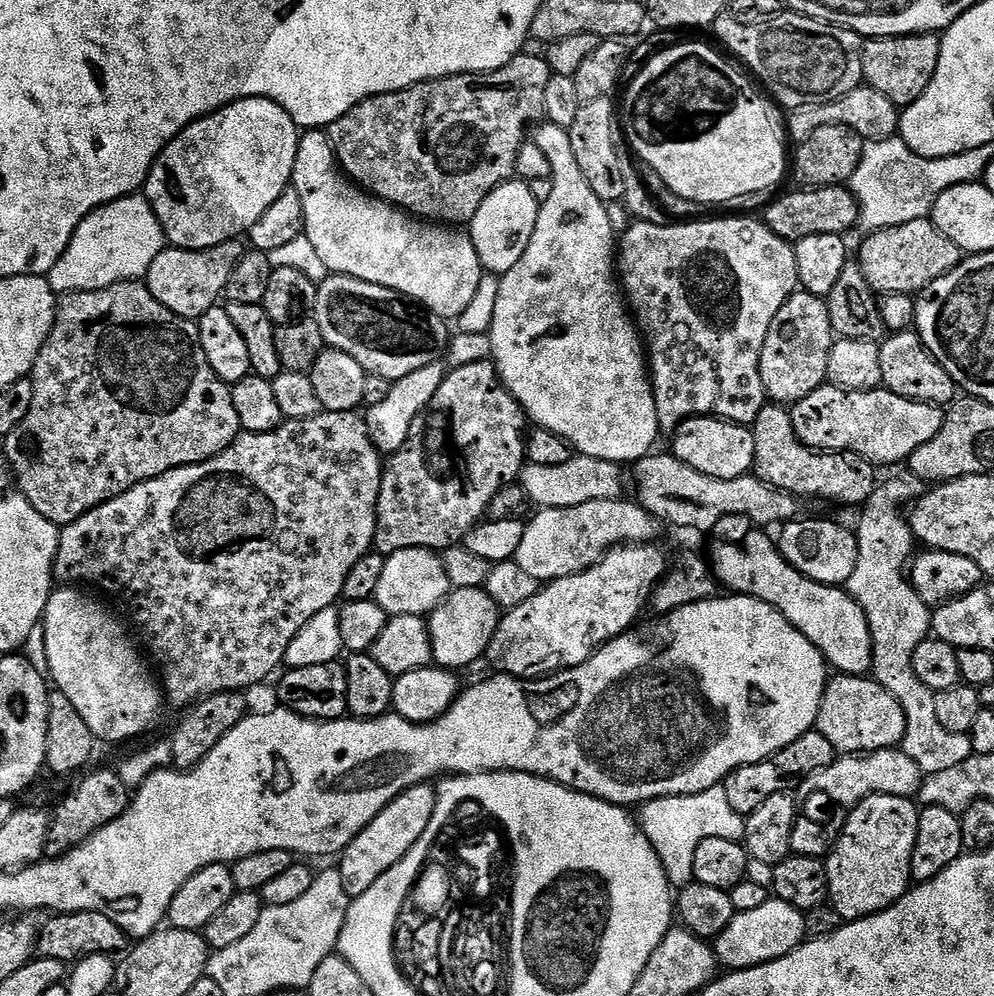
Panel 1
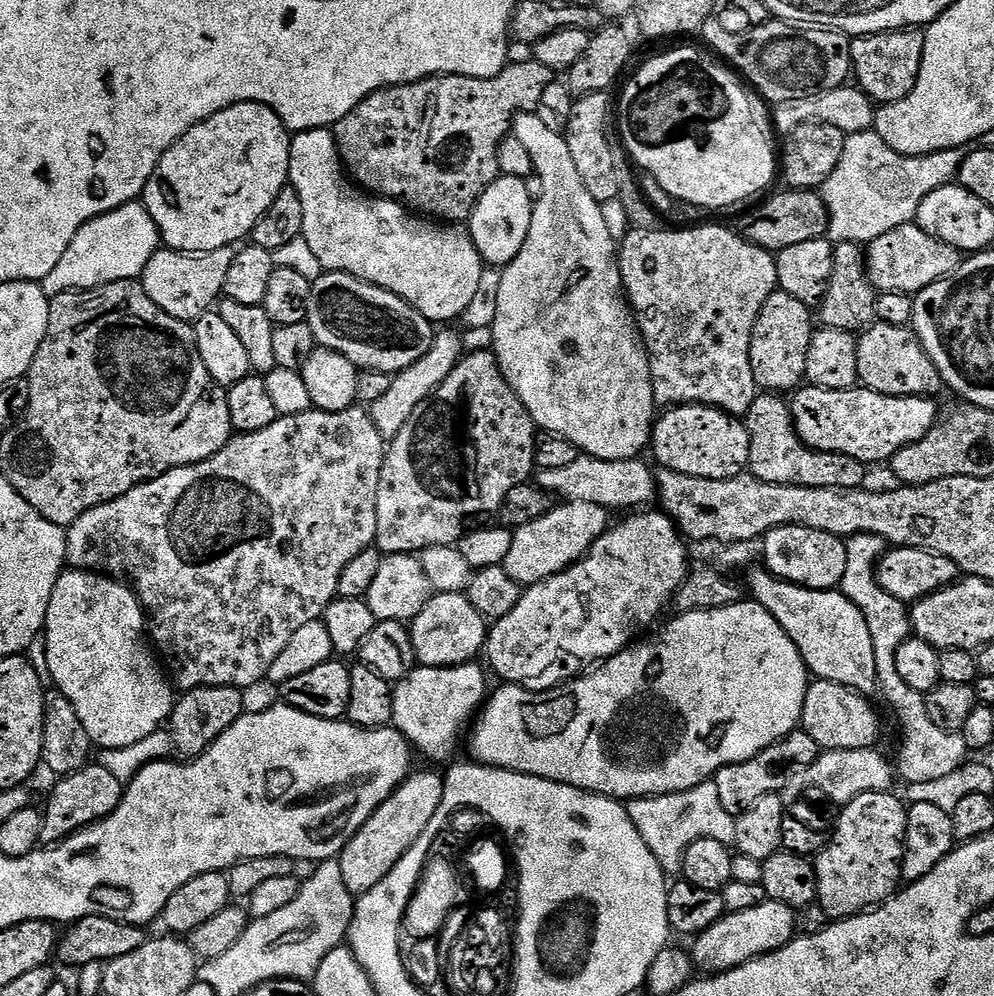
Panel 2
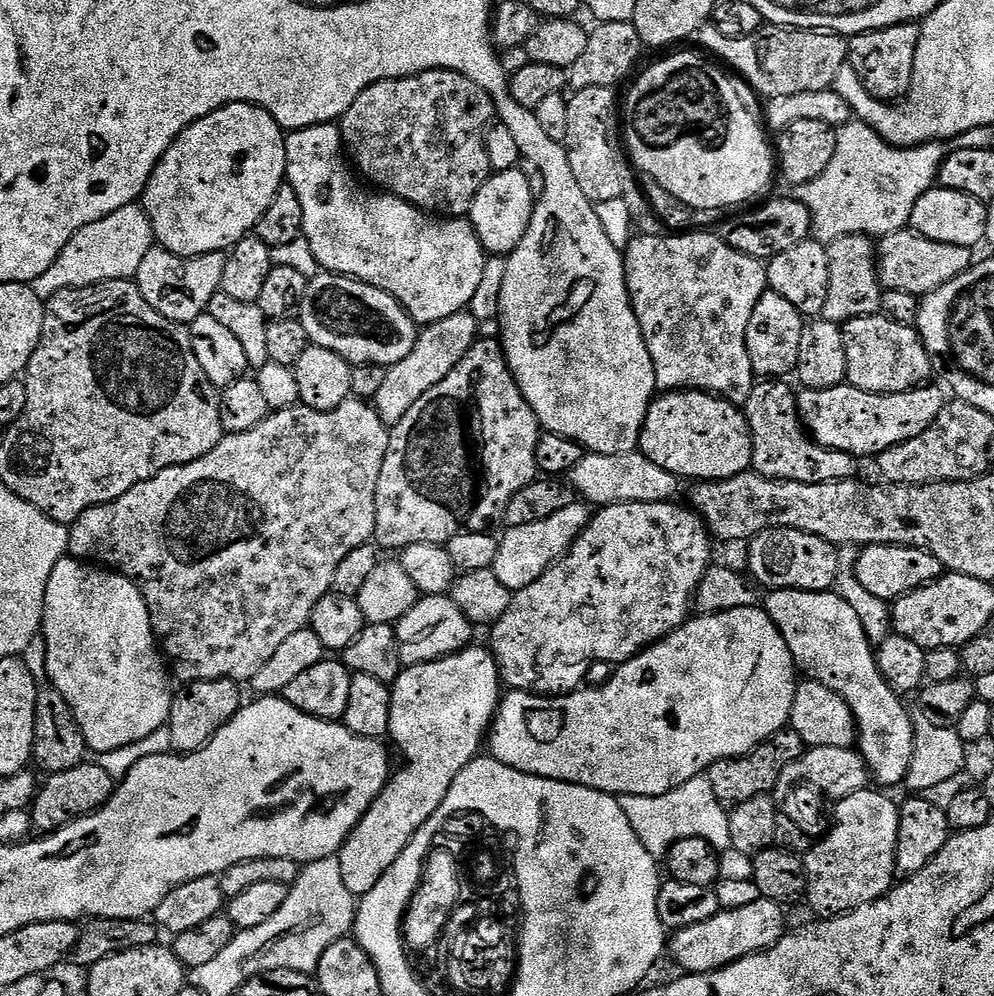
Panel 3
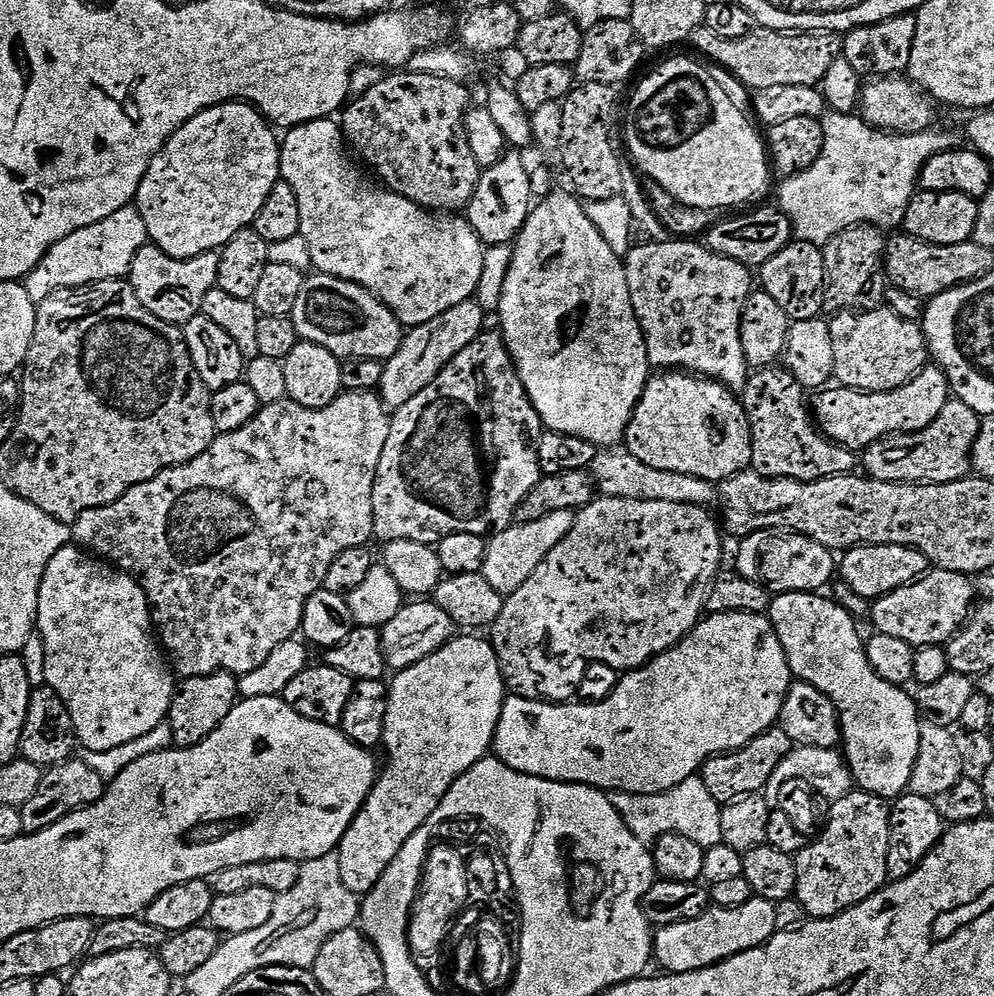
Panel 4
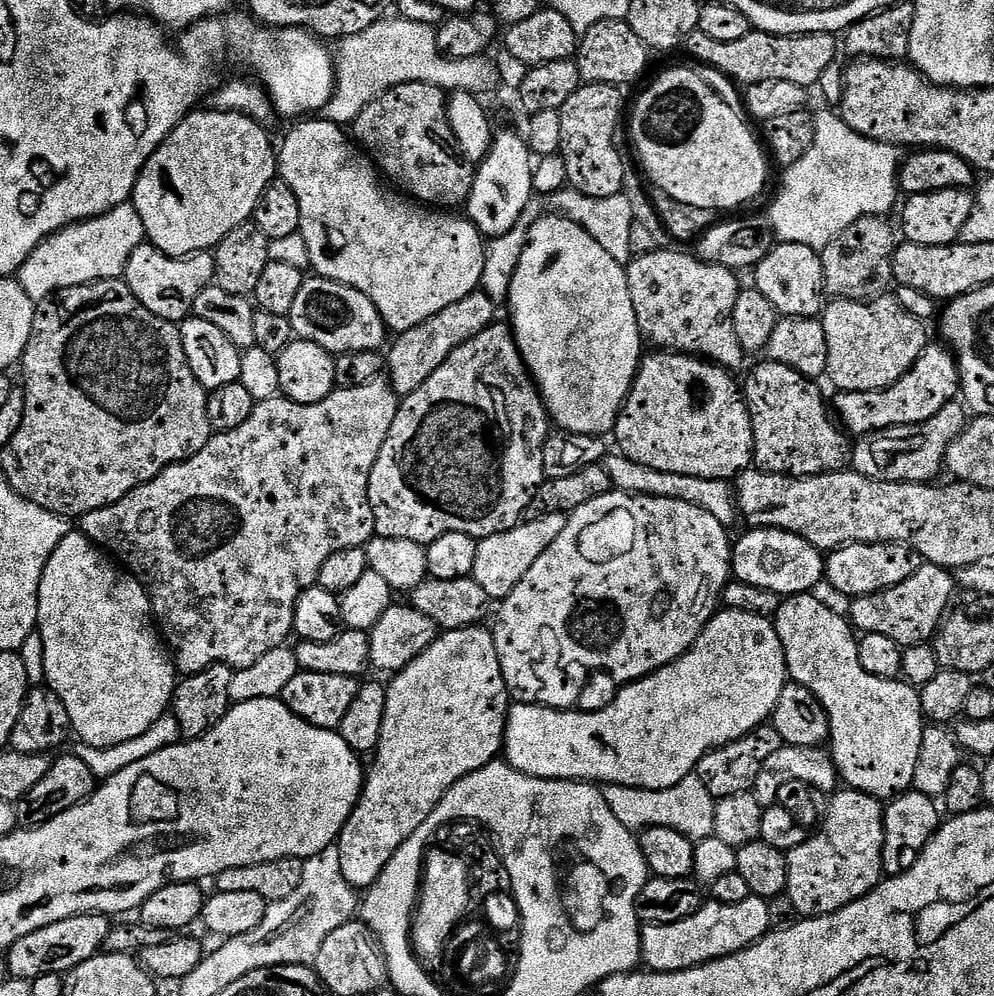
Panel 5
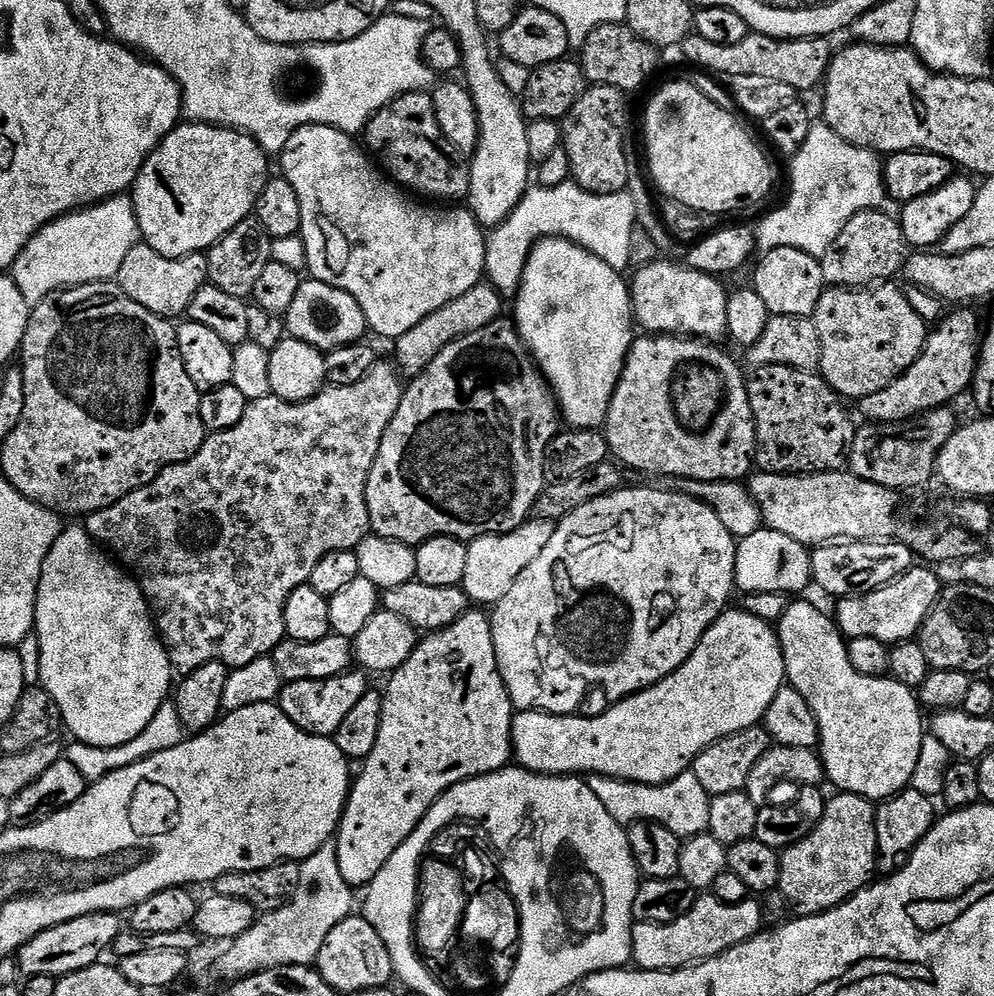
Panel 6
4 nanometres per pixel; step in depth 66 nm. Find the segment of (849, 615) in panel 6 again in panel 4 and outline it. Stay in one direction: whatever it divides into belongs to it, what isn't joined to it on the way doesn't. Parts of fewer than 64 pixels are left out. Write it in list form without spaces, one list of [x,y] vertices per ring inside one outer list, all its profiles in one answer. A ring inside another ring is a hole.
[[[936,568],[921,580],[871,601],[873,629],[906,642],[914,650],[944,646],[967,625],[976,599],[975,583],[965,573]]]

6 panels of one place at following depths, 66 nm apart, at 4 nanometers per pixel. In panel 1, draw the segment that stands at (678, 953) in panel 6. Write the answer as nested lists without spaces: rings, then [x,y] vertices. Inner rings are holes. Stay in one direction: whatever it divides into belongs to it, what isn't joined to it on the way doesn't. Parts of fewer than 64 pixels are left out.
[[[770,898],[755,910],[736,913],[730,926],[726,926],[726,930],[722,930],[722,934],[715,937],[714,951],[717,961],[723,967],[725,964],[725,969],[743,970],[774,960],[774,952],[778,952],[774,950],[778,948],[774,944],[778,944],[778,940],[770,940],[770,936],[806,936],[804,916],[805,913],[801,909],[786,903],[782,898]],[[754,936],[756,936],[756,946],[754,946]]]

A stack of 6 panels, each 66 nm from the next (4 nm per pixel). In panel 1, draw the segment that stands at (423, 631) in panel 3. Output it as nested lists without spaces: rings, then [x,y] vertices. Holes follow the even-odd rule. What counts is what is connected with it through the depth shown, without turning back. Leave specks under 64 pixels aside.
[[[483,587],[455,588],[427,617],[428,633],[432,643],[432,658],[445,670],[468,668],[487,653],[490,642],[500,625],[502,609],[490,598]]]

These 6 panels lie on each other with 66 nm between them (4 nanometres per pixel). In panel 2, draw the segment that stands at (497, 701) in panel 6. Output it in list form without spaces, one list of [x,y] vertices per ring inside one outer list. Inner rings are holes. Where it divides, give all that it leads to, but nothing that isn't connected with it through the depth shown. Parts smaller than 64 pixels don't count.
[[[469,662],[456,664],[452,668],[416,666],[395,685],[392,694],[392,724],[396,731],[407,738],[413,749],[418,750],[419,755],[421,752],[432,760],[453,759],[452,751],[460,740],[464,723],[466,728],[474,714],[479,713],[489,691],[488,680],[484,677],[485,669],[480,669],[478,665]],[[413,771],[408,779],[393,792],[366,823],[360,831],[353,834],[348,845],[344,847],[338,859],[342,866],[342,878],[346,878],[346,886],[352,891],[353,897],[359,898],[365,892],[374,890],[390,870],[418,842],[422,830],[430,826],[430,818],[438,810],[444,797],[444,776],[436,772]]]

